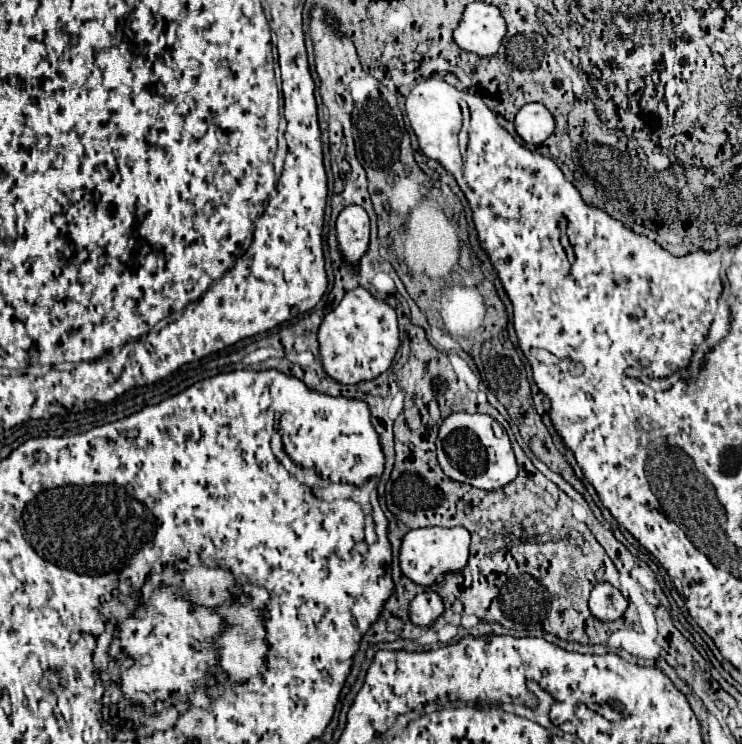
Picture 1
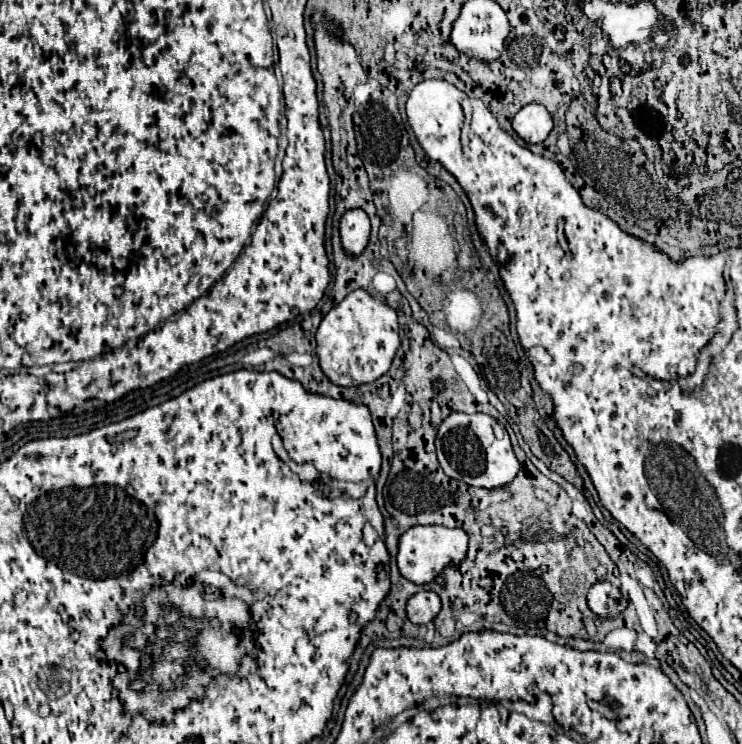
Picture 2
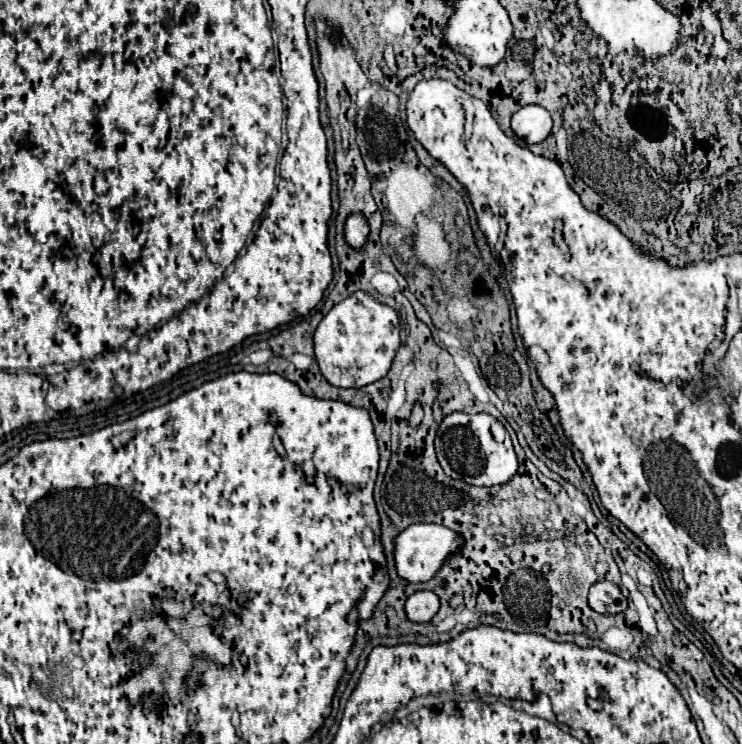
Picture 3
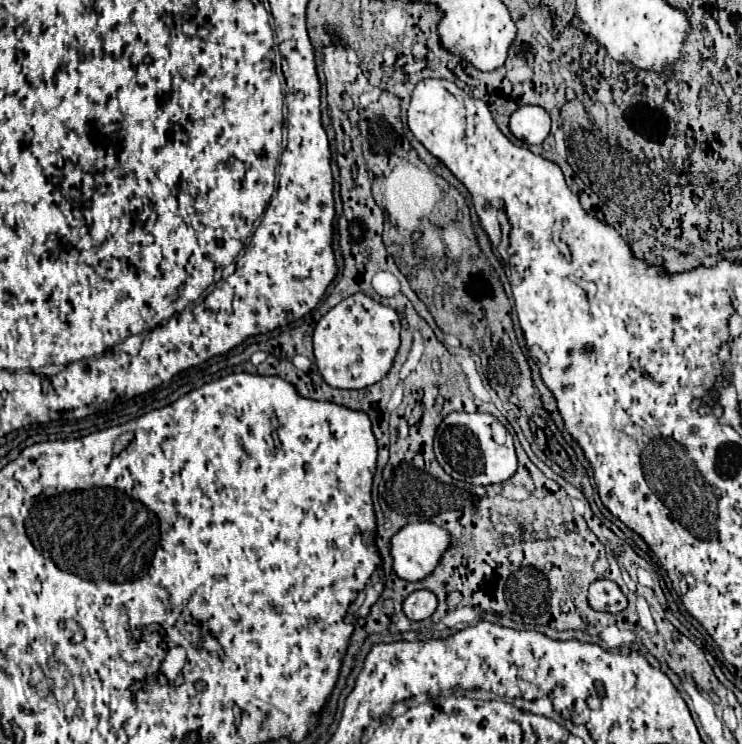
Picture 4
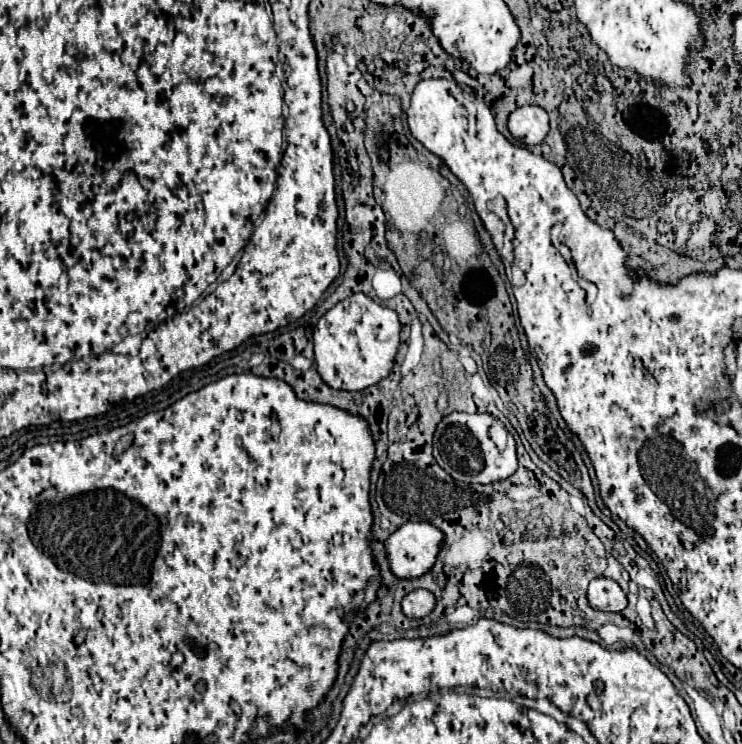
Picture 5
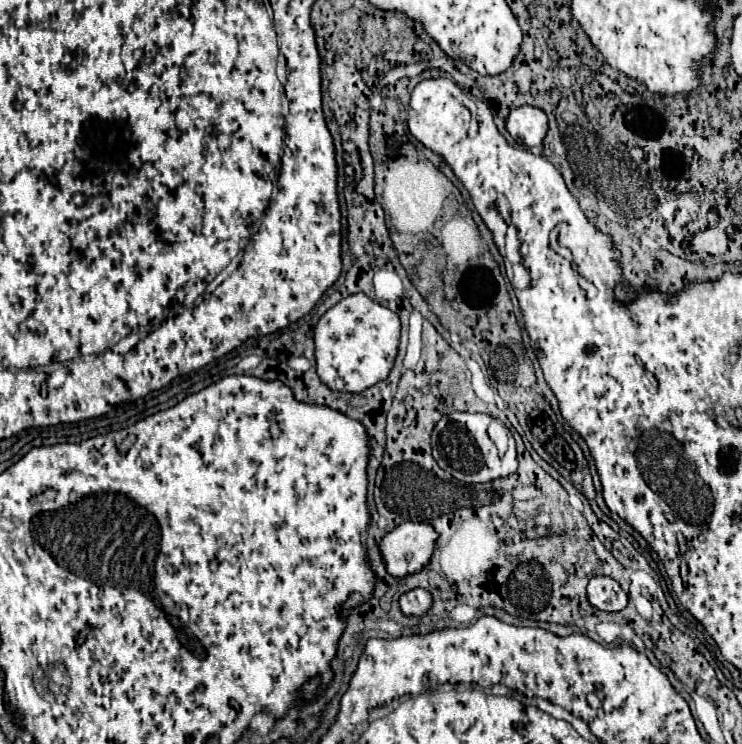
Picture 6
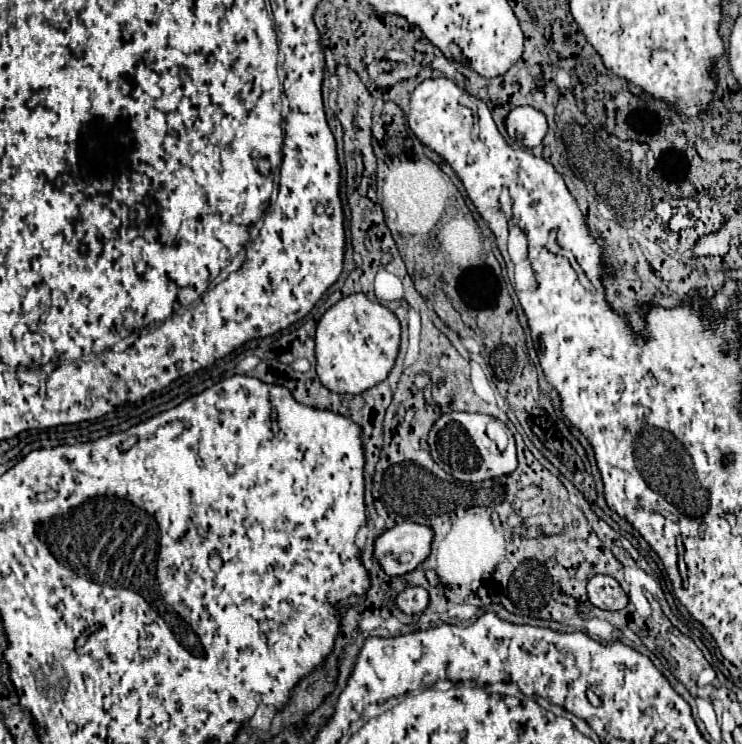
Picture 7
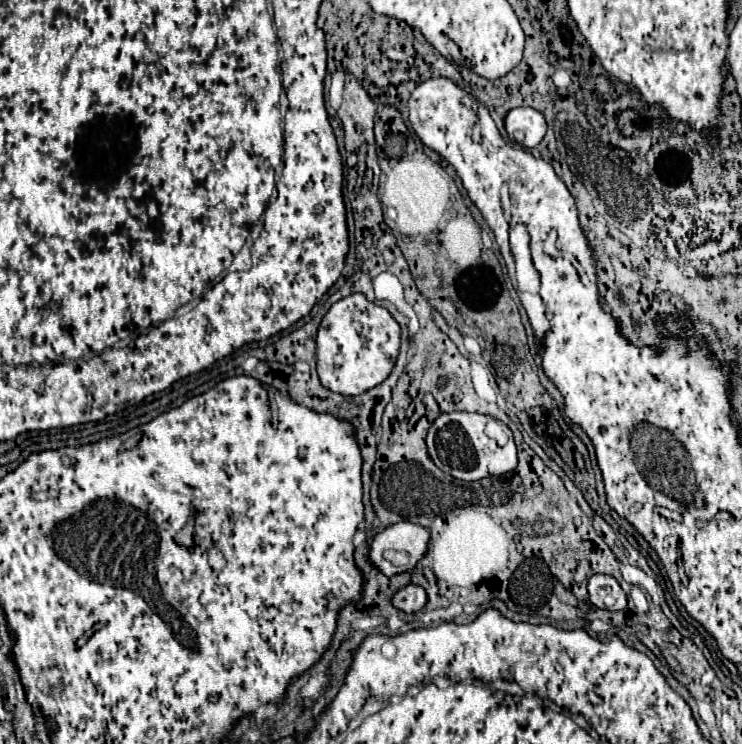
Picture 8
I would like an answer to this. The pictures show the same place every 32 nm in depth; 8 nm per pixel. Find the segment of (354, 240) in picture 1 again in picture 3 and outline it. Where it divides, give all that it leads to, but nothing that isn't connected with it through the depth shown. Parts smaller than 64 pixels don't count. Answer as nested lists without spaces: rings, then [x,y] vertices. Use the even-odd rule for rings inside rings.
[[[352,212],[346,216],[344,240],[350,248],[354,248],[354,250],[364,248],[364,244],[368,240],[368,232],[370,232],[370,226],[368,226],[368,220],[362,212]]]

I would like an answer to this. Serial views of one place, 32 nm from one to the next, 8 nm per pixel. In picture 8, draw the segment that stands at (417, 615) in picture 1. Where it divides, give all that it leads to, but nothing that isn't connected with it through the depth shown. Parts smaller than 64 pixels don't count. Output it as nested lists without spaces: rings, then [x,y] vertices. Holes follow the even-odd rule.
[[[408,584],[404,586],[400,592],[396,592],[396,596],[392,598],[392,604],[406,612],[406,614],[414,614],[414,612],[420,612],[428,602],[428,596],[426,596],[426,590],[420,588],[420,586],[414,586],[414,584]]]

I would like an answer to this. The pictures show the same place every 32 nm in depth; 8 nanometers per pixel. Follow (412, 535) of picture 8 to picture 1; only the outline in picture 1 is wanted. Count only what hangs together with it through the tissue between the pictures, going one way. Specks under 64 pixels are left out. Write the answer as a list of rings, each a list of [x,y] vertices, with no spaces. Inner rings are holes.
[[[418,528],[410,530],[400,548],[400,568],[404,576],[420,586],[432,586],[438,578],[448,574],[460,574],[470,556],[470,532],[466,528]]]

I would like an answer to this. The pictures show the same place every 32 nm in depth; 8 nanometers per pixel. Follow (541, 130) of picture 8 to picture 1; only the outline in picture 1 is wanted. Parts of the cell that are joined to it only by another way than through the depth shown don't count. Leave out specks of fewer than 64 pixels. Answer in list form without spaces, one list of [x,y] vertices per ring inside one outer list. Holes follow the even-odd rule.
[[[530,102],[516,114],[514,128],[526,144],[542,144],[554,132],[554,118],[544,104]]]

